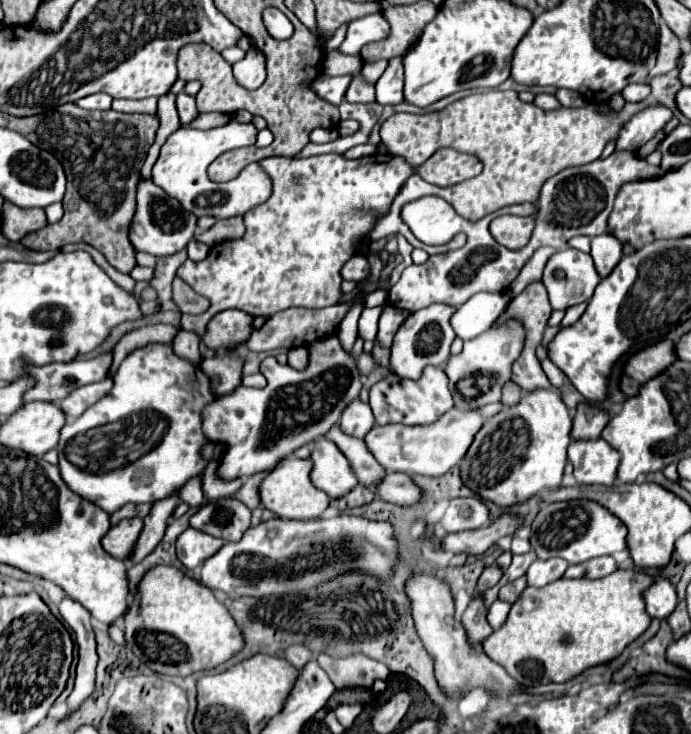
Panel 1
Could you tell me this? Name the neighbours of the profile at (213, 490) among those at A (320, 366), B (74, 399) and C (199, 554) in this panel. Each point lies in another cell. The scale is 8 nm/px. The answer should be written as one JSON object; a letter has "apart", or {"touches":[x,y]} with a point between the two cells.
{"A":{"touches":[202,420]},"B":{"touches":[94,402]},"C":"apart"}

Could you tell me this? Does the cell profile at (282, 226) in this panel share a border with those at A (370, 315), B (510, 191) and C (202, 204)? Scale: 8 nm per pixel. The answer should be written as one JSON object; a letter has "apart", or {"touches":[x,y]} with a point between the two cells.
{"A":"apart","B":{"touches":[424,179]},"C":{"touches":[271,188]}}

